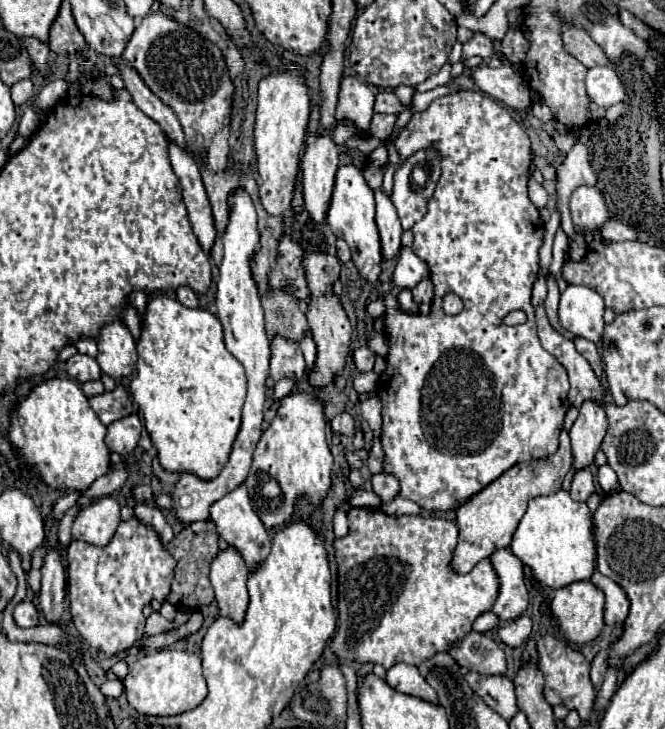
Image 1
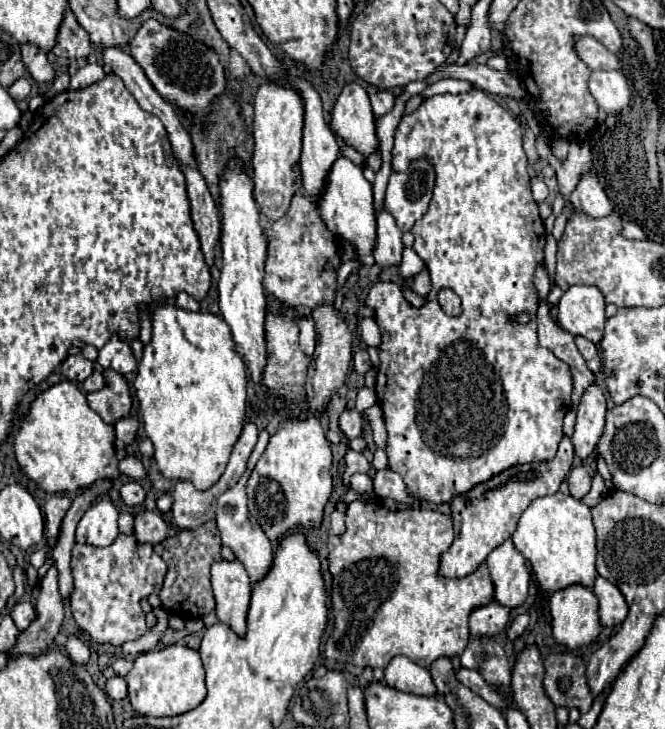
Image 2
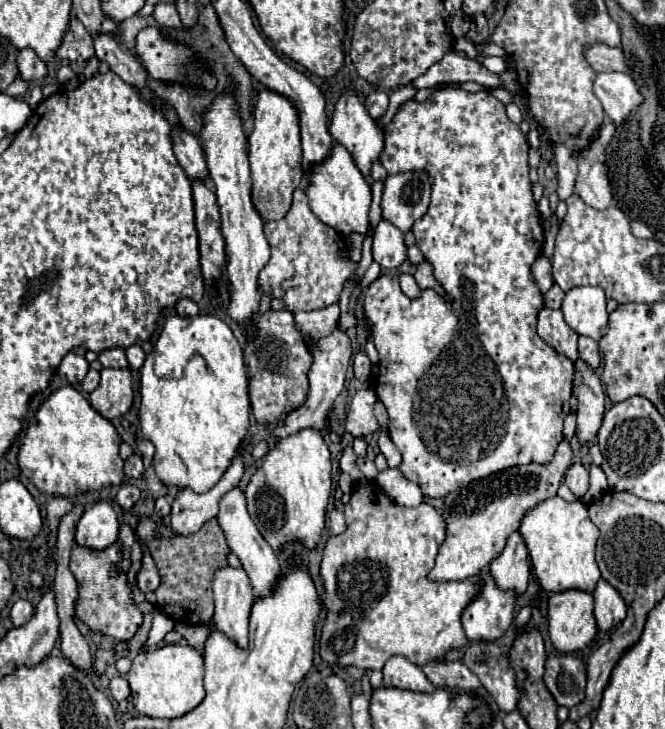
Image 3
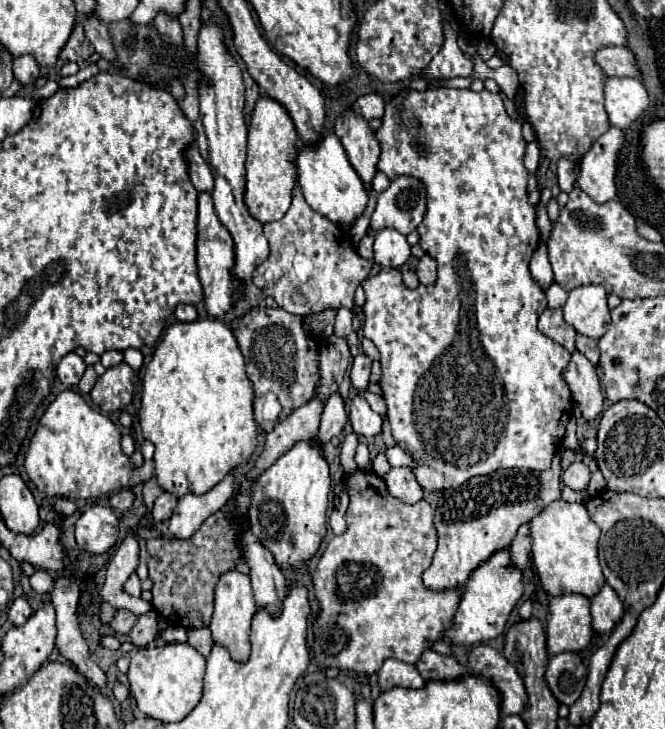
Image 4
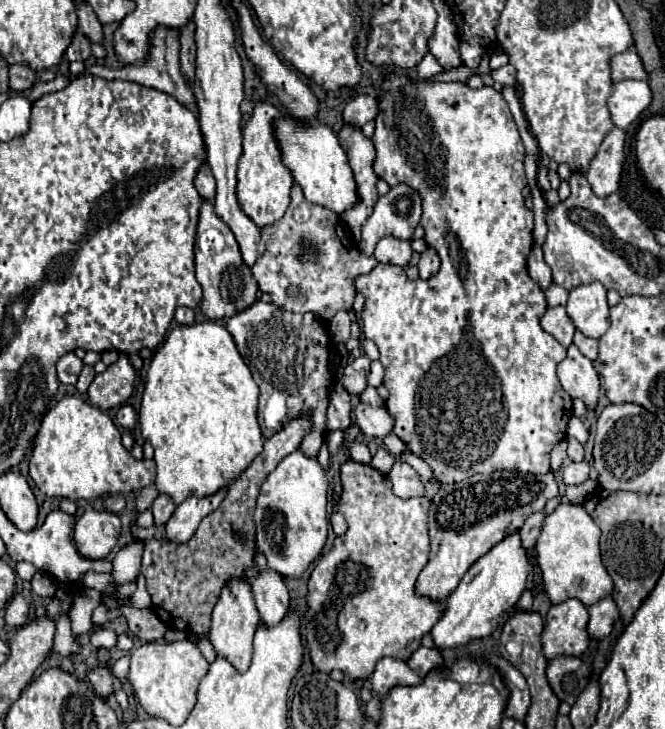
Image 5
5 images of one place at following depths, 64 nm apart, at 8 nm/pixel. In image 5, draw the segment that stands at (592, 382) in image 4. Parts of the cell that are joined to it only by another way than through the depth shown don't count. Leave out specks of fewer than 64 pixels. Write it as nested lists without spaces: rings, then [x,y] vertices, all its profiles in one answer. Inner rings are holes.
[[[570,344],[566,352],[566,358],[558,364],[558,378],[562,388],[572,398],[584,400],[588,410],[594,410],[600,396],[600,378],[592,362],[574,344]]]

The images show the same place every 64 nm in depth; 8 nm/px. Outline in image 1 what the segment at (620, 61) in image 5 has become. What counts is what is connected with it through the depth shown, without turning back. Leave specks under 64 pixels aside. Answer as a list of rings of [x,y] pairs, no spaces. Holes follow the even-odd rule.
[[[570,24],[562,26],[562,38],[564,38],[564,48],[570,52],[576,60],[580,60],[586,68],[594,66],[612,66],[612,60],[604,54],[604,50],[580,28],[572,28]]]

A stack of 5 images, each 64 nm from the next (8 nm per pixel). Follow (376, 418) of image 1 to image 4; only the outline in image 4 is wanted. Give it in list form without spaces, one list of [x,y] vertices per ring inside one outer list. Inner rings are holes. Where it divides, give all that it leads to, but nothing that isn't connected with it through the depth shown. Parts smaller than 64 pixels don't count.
[[[388,448],[386,450],[386,458],[388,458],[388,462],[392,466],[416,466],[412,456],[406,454],[402,448]]]

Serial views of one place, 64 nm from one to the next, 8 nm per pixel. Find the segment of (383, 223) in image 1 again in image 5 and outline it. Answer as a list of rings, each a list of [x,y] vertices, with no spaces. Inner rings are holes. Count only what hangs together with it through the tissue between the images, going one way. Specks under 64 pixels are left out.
[[[386,236],[376,244],[374,258],[382,264],[396,264],[396,266],[406,266],[412,258],[412,248],[410,242],[406,240],[396,240],[392,236]]]

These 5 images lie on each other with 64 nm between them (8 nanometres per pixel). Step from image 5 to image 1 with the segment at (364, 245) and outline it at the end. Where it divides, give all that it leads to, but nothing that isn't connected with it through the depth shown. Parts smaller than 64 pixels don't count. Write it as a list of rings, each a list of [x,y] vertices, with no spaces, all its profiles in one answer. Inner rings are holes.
[[[428,148],[424,152],[412,154],[394,172],[394,186],[392,186],[390,200],[396,206],[396,212],[398,212],[398,218],[400,218],[404,230],[410,230],[426,214],[426,204],[428,204],[428,200],[432,198],[432,194],[436,190],[438,178],[440,178],[440,156],[436,154],[434,148]]]

